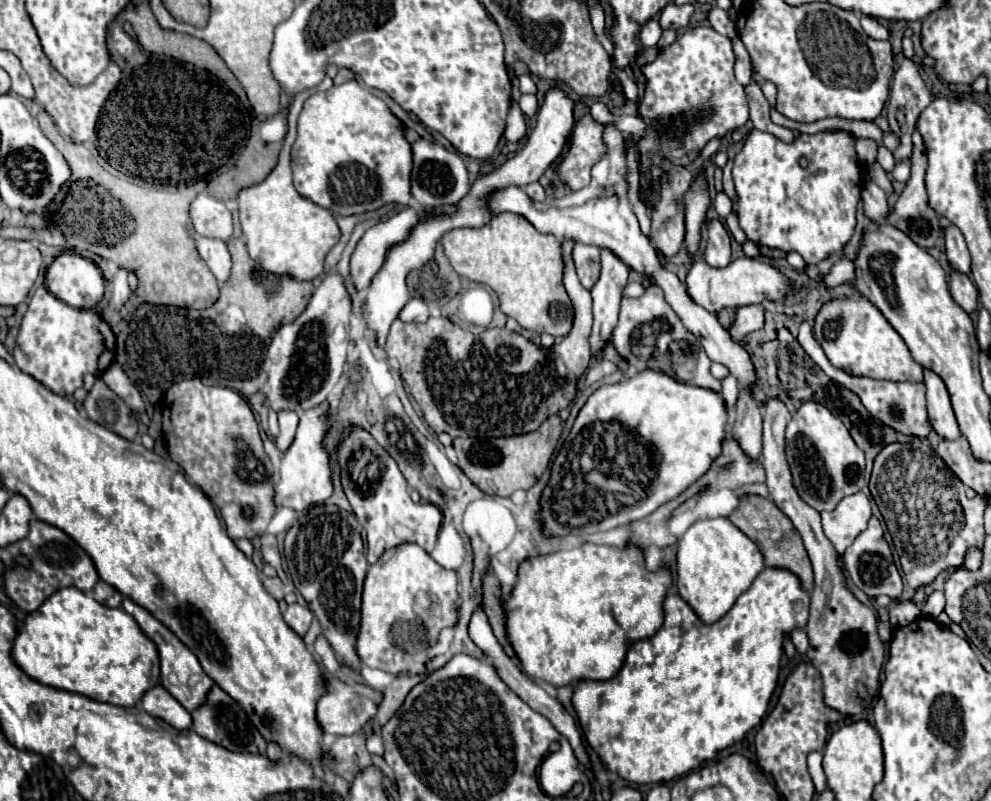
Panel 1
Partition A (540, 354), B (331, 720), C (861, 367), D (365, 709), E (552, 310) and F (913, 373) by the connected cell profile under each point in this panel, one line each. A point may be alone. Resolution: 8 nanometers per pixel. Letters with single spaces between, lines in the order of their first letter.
A
B D
C F
E

